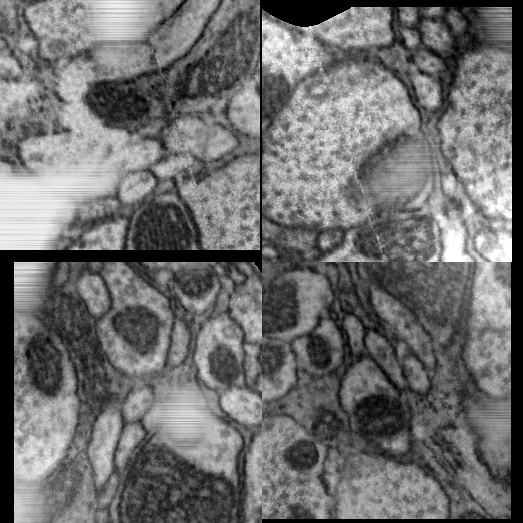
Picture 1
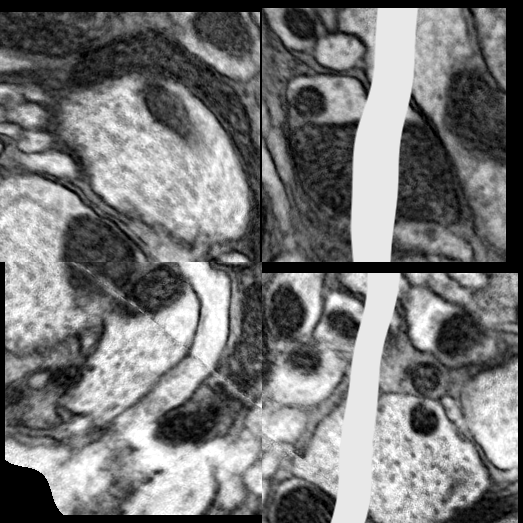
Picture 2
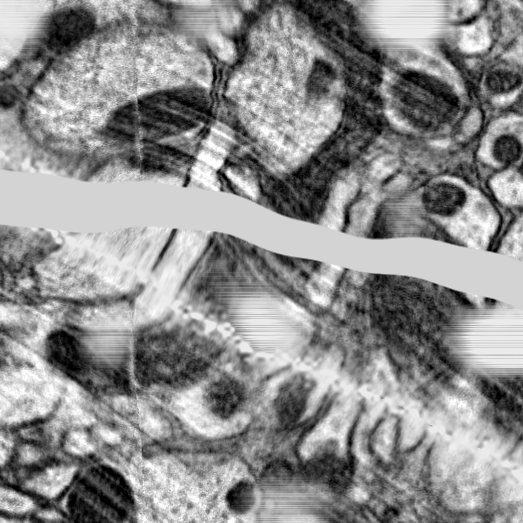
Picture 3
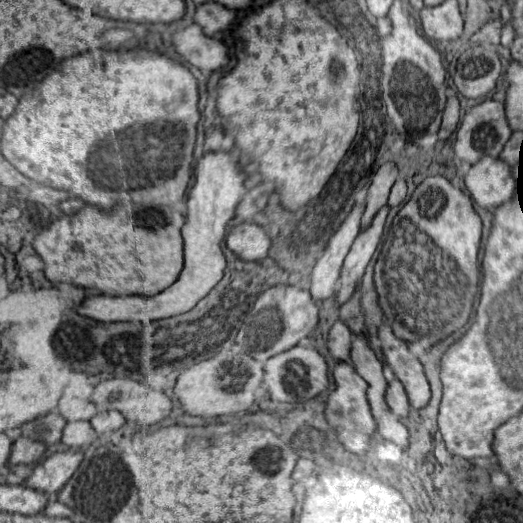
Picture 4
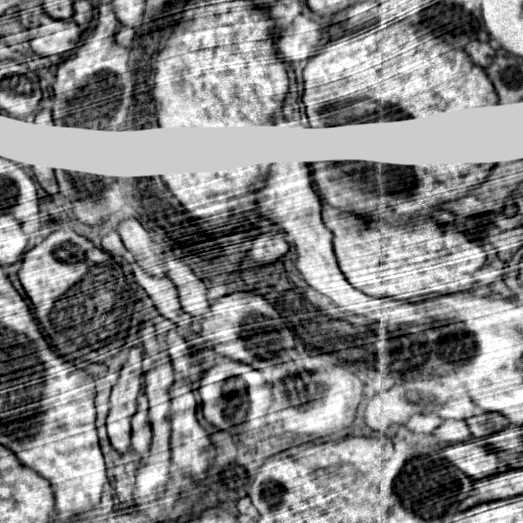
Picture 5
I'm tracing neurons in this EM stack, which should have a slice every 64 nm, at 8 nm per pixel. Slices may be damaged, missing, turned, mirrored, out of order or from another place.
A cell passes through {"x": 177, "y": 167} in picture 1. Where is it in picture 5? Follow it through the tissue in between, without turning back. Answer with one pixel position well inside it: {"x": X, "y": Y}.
{"x": 427, "y": 423}

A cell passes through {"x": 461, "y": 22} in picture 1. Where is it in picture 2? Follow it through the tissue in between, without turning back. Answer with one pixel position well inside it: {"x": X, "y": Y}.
{"x": 35, "y": 93}

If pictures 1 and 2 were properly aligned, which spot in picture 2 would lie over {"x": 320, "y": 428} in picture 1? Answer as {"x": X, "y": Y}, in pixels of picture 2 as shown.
{"x": 421, "y": 384}

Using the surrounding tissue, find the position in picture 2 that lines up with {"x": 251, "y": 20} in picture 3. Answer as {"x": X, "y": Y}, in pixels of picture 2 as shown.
{"x": 45, "y": 123}

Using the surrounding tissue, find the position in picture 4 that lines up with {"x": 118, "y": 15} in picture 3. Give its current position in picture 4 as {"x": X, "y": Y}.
{"x": 76, "y": 41}

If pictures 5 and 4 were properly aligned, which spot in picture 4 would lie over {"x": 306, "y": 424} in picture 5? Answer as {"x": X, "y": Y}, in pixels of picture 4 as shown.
{"x": 223, "y": 407}

